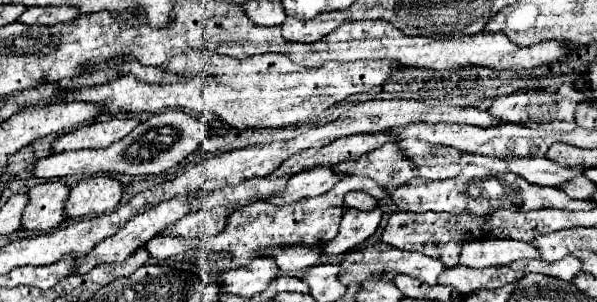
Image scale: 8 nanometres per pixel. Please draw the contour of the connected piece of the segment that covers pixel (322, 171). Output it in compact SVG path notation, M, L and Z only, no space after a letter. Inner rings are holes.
M315 166L311 170L291 176L287 188L281 194L267 198L267 202L281 206L281 204L289 204L291 200L301 200L305 196L319 196L321 192L331 190L335 182L339 182L343 176L345 174L337 174L333 166Z

